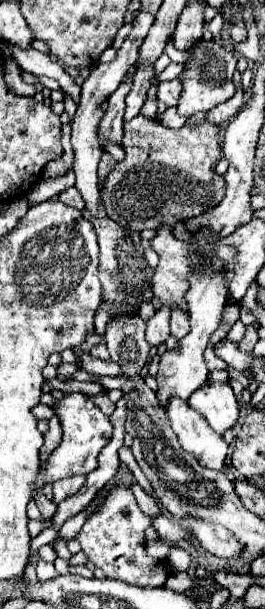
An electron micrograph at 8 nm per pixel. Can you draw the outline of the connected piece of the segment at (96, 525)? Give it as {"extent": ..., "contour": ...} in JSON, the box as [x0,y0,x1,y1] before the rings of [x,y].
{"extent":[76,487,170,587],"contour":[[[116,487],[114,491],[110,491],[102,507],[92,517],[86,519],[76,539],[82,545],[84,555],[96,565],[96,568],[102,569],[107,578],[122,579],[134,585],[158,587],[166,583],[170,575],[170,567],[168,561],[154,559],[146,553],[144,531],[148,525],[150,525],[150,517],[146,517],[140,511],[132,491],[128,491],[126,487]]]}

